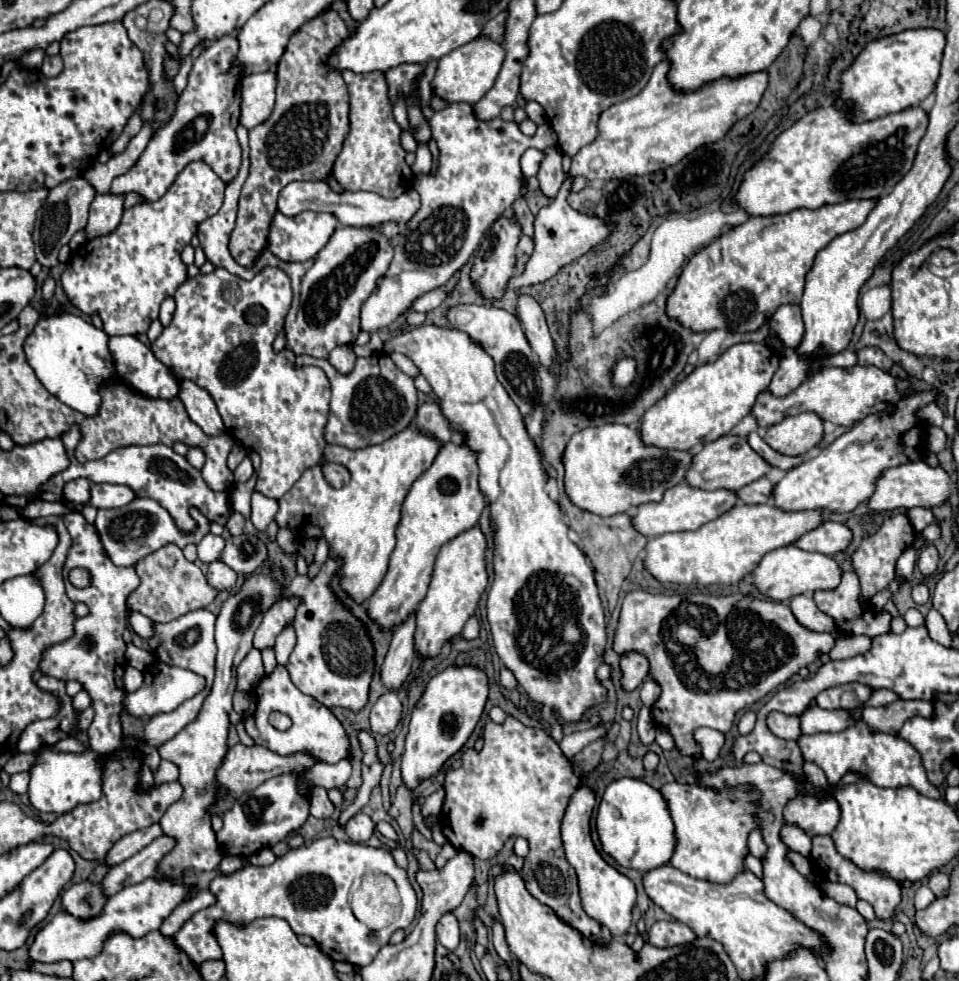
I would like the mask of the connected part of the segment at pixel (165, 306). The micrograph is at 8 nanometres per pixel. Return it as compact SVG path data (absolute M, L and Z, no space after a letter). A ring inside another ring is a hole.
M172 297L164 299L164 303L160 305L160 323L162 323L162 327L168 327L168 323L172 323L174 307L176 307L176 303L174 303Z

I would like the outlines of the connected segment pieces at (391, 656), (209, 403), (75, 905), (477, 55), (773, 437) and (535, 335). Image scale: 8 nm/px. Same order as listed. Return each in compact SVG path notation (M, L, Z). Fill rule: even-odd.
M414 613L396 627L390 651L386 655L386 661L382 665L382 683L390 689L398 689L408 679L410 667L416 659L416 647L414 647L414 633L416 633L416 619Z
M182 379L180 383L180 401L186 407L186 413L190 419L206 433L206 435L220 435L224 433L224 425L220 419L220 413L216 411L216 403L204 391L202 387L196 387L196 383Z
M80 881L62 893L60 907L62 911L76 915L76 919L92 919L92 915L100 915L100 911L104 911L106 901L108 897L104 895L102 883Z
M480 35L472 43L466 43L464 47L448 53L444 59L438 61L438 69L436 69L432 87L438 97L442 97L450 103L466 101L466 103L474 105L492 89L502 63L504 63L504 47L500 43L492 43L492 39L484 39L484 35Z
M808 411L796 417L786 417L780 423L768 427L762 439L772 449L784 455L804 455L808 449L820 443L822 433L824 433L822 419L816 413Z
M520 295L518 297L518 315L522 323L522 331L534 349L534 353L540 359L540 365L544 369L552 369L556 353L554 353L554 343L546 327L544 313L540 305L530 297L530 295Z

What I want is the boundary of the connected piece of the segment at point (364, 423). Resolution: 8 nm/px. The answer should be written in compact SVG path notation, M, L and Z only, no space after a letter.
M386 353L356 359L356 367L350 375L340 375L326 359L314 359L308 355L296 357L298 367L314 365L320 367L332 387L330 401L330 421L326 427L326 441L334 445L344 445L350 449L360 449L366 445L376 445L390 439L396 431L406 429L416 415L416 387L412 377L394 367Z

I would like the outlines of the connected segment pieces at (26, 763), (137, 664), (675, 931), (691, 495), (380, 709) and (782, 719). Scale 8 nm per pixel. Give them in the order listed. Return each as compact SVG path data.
M18 753L18 755L14 755L14 757L5 764L3 770L9 775L28 771L32 766L32 761L34 761L34 755L36 755L36 753L26 753L26 755L24 755L24 753Z
M128 643L124 657L126 657L126 661L128 661L130 667L140 669L140 671L144 671L148 665L154 663L154 655L148 653L148 651L144 651L144 649L140 649L140 647L136 647L134 643Z
M656 921L648 931L648 943L654 947L674 947L694 939L694 931L680 921Z
M680 483L672 489L668 489L662 497L662 501L658 503L644 503L638 507L636 517L632 519L634 527L646 535L646 537L656 537L656 535L664 535L664 533L676 533L676 531L696 531L696 527L702 527L704 523L718 519L720 515L724 515L724 511L732 509L738 503L736 493L728 491L728 489L716 489L716 491L704 491L704 489L696 489L688 483Z
M394 691L384 693L376 701L376 705L372 707L372 713L370 713L372 731L382 733L382 735L392 733L400 719L402 719L402 705L400 705L400 699Z
M773 712L772 733L784 740L798 740L802 735L799 716L787 716L780 712Z

